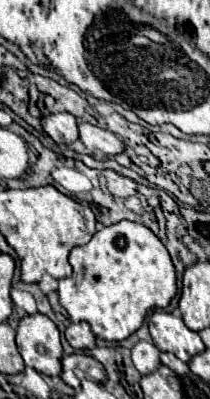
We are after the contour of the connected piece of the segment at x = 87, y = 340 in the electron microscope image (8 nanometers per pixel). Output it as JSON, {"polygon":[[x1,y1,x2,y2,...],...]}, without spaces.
{"polygon":[[78,322,78,324,70,324,64,332,68,344,76,350,92,350,96,346,96,336,92,334,90,326,86,322]]}

